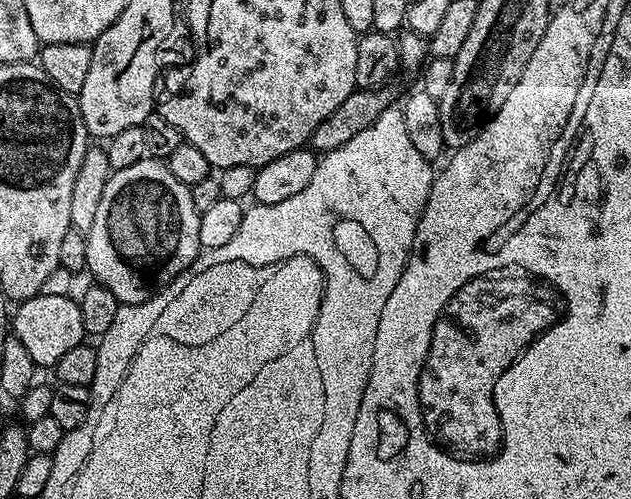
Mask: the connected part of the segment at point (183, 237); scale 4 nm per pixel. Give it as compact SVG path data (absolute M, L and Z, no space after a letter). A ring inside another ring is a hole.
M143 158L135 162L132 166L111 171L108 182L100 194L100 206L96 206L96 219L92 221L92 230L85 233L86 238L86 266L91 276L97 283L103 284L112 294L116 294L119 304L135 304L144 302L149 296L153 296L155 291L166 286L173 276L178 276L200 253L200 213L198 207L192 202L192 194L189 187L180 178L172 175L172 170L166 168L165 163L158 158Z

